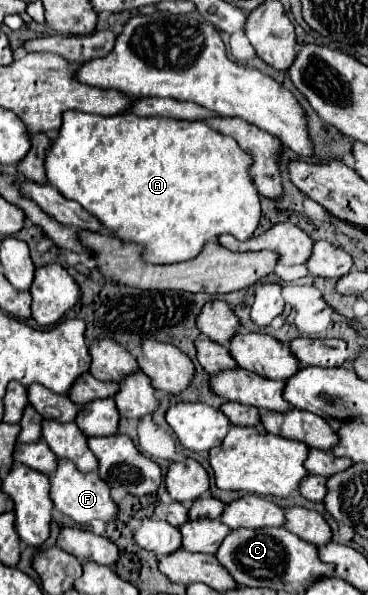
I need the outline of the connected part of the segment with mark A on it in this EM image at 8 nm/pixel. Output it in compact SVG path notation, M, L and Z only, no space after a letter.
M74 110L64 112L58 136L52 140L50 148L46 150L46 158L44 158L46 178L48 178L50 186L54 186L62 196L76 200L86 212L90 212L94 218L100 220L100 224L104 226L106 232L114 234L114 238L118 238L120 242L138 244L142 248L142 254L140 254L142 260L154 262L154 264L172 264L172 262L190 260L200 252L204 242L208 242L220 234L232 234L238 240L248 240L252 236L252 232L256 230L256 226L260 222L260 196L250 180L248 166L250 166L250 156L242 148L238 148L236 140L212 130L204 122L198 122L198 120L182 122L182 120L166 120L166 118L154 118L154 116L142 118L142 116L134 116L130 112L122 112L122 114L114 114L114 116L84 114L84 112L74 112Z

